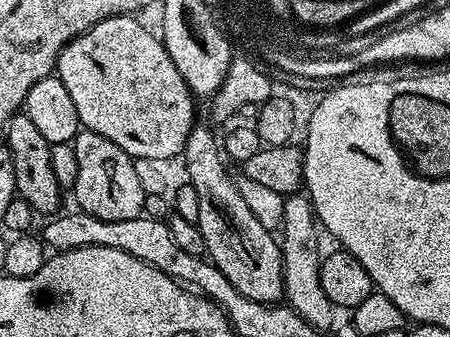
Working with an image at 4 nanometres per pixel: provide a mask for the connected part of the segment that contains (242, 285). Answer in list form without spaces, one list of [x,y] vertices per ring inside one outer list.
[[[196,124],[186,141],[185,158],[186,174],[190,177],[187,178],[188,185],[196,188],[200,203],[196,225],[200,236],[204,236],[209,261],[228,276],[228,284],[232,284],[240,296],[253,302],[281,303],[284,298],[284,264],[279,239],[264,228],[256,216],[252,216],[244,196],[240,196],[235,175],[226,171],[227,163],[216,134],[214,138],[208,127]]]

